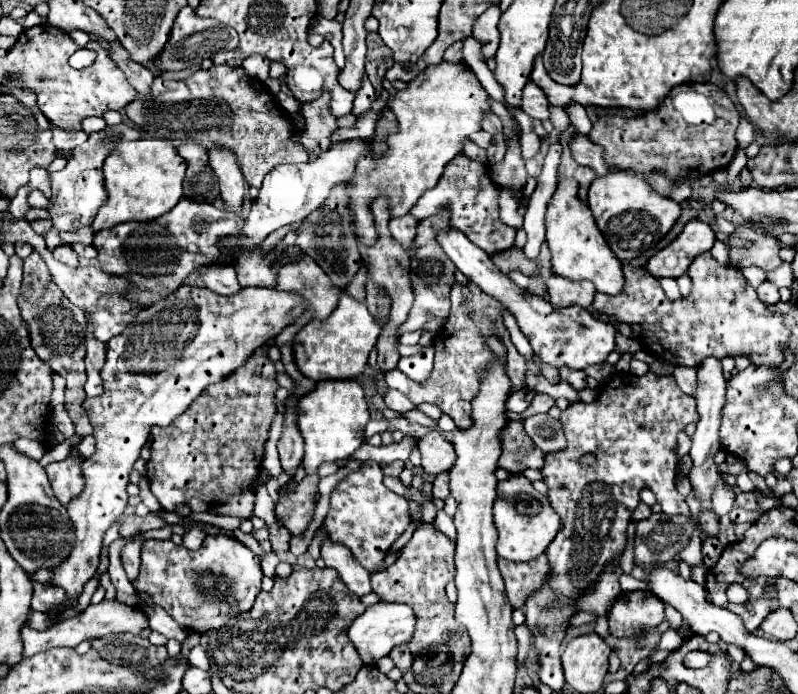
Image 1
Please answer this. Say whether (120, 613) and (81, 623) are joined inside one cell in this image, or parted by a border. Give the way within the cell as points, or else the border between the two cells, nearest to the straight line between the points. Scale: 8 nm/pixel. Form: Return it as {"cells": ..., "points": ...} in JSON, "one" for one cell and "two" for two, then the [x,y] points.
{"cells":"one","points":[[101,618]]}

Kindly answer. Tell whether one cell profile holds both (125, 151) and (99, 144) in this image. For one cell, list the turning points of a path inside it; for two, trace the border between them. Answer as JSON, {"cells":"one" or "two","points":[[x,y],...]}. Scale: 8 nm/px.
{"cells":"two","points":[[91,225],[98,210],[107,200],[103,173],[103,163],[106,156],[113,150],[114,144],[123,141],[136,141],[145,137]]}

